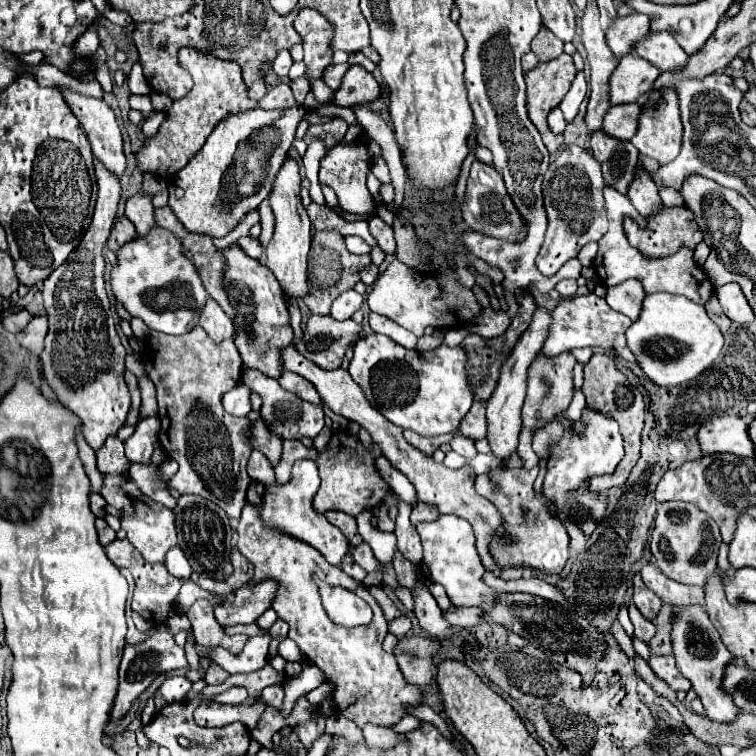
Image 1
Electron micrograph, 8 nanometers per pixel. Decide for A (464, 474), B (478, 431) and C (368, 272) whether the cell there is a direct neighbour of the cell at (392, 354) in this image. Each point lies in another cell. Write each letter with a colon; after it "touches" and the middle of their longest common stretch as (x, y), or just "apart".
A: touches (371, 404)
B: touches (466, 415)
C: apart

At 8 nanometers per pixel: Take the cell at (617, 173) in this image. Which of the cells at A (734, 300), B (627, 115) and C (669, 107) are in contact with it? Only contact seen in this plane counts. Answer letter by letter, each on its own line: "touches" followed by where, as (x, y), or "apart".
A: apart
B: touches (614, 136)
C: touches (634, 146)

